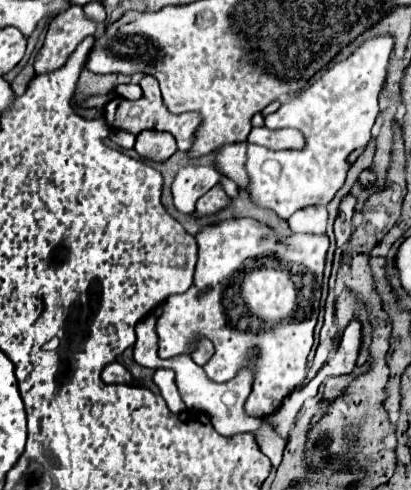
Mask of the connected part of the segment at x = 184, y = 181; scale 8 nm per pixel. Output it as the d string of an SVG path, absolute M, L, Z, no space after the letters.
M208 166L180 168L172 184L174 206L184 214L194 212L198 198L204 196L218 182L220 182L220 174Z

